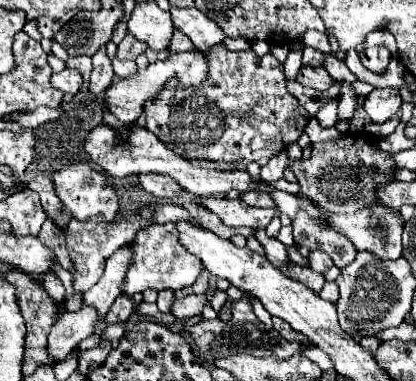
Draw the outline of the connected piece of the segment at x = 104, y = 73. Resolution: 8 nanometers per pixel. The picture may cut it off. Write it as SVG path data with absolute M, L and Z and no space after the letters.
M100 47L98 53L92 57L92 75L90 75L90 91L102 93L114 79L112 61L106 55L106 47Z

